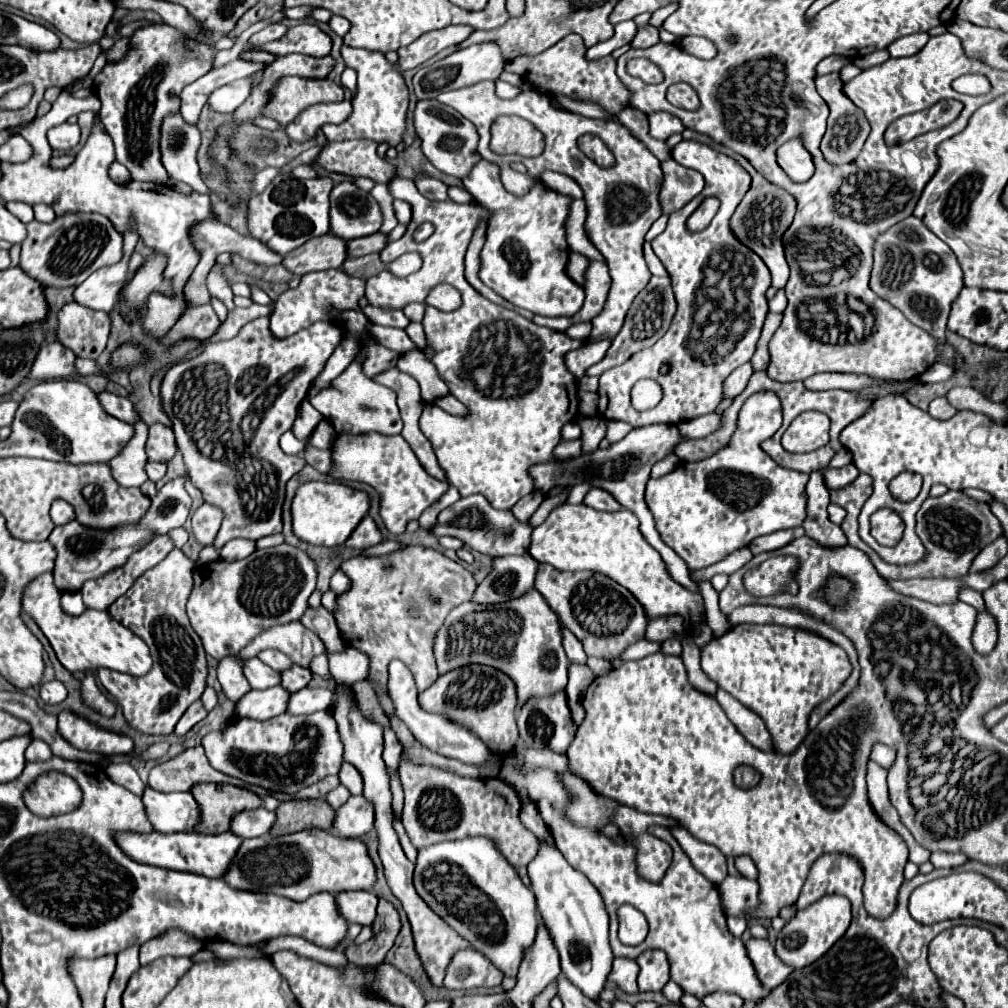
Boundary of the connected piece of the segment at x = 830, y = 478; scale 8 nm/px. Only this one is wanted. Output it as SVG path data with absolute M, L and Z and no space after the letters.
M847 464L843 468L829 468L825 470L825 484L827 488L843 488L845 484L851 484L859 476L859 470L853 464Z

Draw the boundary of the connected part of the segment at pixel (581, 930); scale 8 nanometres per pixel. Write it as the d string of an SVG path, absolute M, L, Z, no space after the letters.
M539 840L539 852L533 862L529 862L529 878L539 914L557 944L563 976L569 978L587 998L599 1002L611 972L613 952L607 938L609 918L605 916L605 906L601 904L597 888L593 888L593 884L589 884L581 872L569 868L569 862L563 858L557 846L547 844L545 840Z

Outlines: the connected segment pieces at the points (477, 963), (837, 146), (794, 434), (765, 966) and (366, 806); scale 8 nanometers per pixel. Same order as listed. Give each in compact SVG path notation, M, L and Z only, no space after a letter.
M477 950L457 952L447 968L443 986L449 990L471 990L471 988L495 988L503 980L503 972L495 968Z
M825 74L817 78L817 92L821 94L821 98L827 100L827 106L831 110L829 120L827 120L827 132L825 138L821 142L821 152L825 154L825 158L833 164L845 164L845 162L853 162L857 158L857 154L861 152L871 126L865 118L865 114L845 96L843 92L843 82L839 78L839 74Z
M821 412L799 414L783 434L789 452L813 452L829 442L829 418Z
M751 938L745 942L745 948L747 948L749 960L753 962L759 982L767 990L777 988L777 984L785 982L785 978L793 972L793 968L789 968L787 964L781 964L781 960L777 958L775 948L769 944L769 940Z
M351 796L339 810L333 822L333 832L345 838L359 838L373 828L373 804L365 796Z

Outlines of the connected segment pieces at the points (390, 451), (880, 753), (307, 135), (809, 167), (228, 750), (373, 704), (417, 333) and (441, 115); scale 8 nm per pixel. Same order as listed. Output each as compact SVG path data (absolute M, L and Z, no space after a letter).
M377 432L365 436L337 436L333 444L331 476L371 484L381 494L381 518L391 534L403 534L407 522L417 520L421 512L435 504L449 488L447 482L435 480L421 468L403 436L381 436Z
M875 744L873 752L871 752L871 760L889 770L895 762L895 750L889 748L889 746L883 746L883 744Z
M341 100L337 104L315 104L313 108L305 108L291 124L287 124L285 132L293 142L311 140L317 130L325 124L341 124L347 120L351 112L351 100Z
M793 138L787 140L787 144L783 144L777 150L777 162L779 166L789 174L789 178L793 182L805 182L813 176L815 172L815 164L811 154L805 150L803 140L801 138Z
M317 712L309 716L281 714L271 720L237 718L233 724L203 738L209 764L249 784L257 784L271 792L295 794L301 788L317 784L325 776L337 774L343 764L343 742L333 720L333 712Z
M363 680L354 683L352 689L361 712L370 720L379 723L383 730L390 728L389 719L382 709L371 685L366 680Z
M409 322L409 326L405 328L405 332L409 334L409 338L415 344L425 344L425 334L423 334L423 328L421 328L419 322Z
M421 100L415 106L415 128L417 136L421 138L423 154L429 158L429 162L439 168L445 174L451 174L455 178L465 178L471 168L481 160L477 152L477 130L475 126L465 120L459 112L455 112L449 106L443 106L437 100Z

